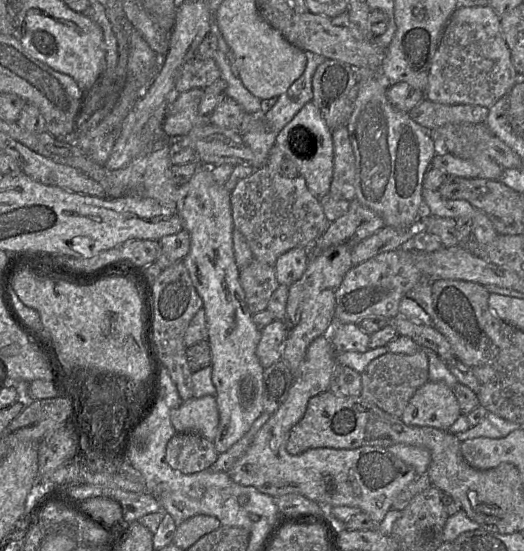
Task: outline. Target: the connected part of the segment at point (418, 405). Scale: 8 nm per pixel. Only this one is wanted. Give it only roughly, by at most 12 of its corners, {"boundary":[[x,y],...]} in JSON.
{"boundary":[[428,380],[400,419],[448,430],[460,415],[453,388]]}

